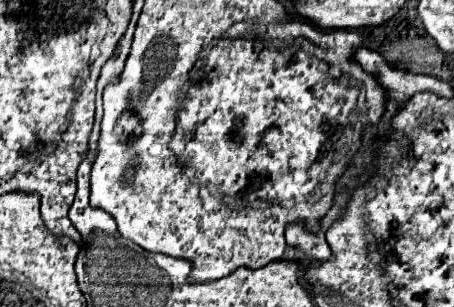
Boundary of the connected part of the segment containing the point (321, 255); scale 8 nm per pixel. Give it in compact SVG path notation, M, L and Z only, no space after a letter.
M301 224L287 226L285 238L287 238L287 244L291 248L295 248L297 252L309 256L311 260L321 260L323 262L323 260L329 260L329 256L331 256L331 248L329 248L325 236L311 234Z

